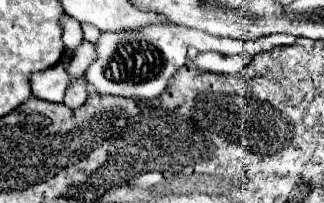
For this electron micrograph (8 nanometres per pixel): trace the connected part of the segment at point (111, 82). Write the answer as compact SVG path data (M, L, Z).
M149 25L139 31L123 31L123 33L103 33L97 41L97 61L89 65L85 71L87 81L99 91L119 97L131 99L153 99L159 97L165 89L169 79L183 67L187 47L195 45L199 51L217 51L223 55L256 55L269 51L273 47L292 45L296 37L289 34L273 34L255 40L239 41L229 37L213 37L203 31L195 31L189 27L177 25Z

